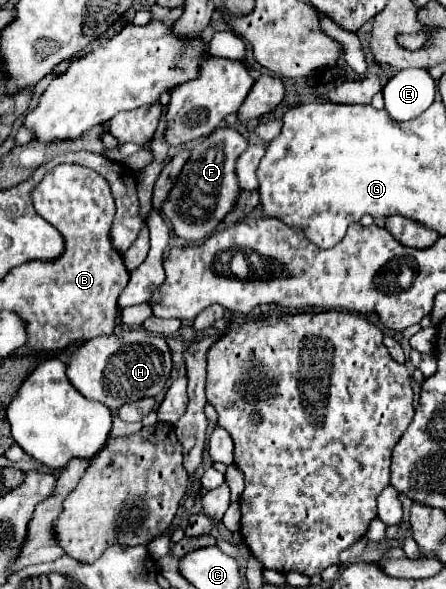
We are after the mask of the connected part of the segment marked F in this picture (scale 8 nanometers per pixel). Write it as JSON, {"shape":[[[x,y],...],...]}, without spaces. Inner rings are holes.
{"shape":[[[229,127],[213,131],[201,143],[191,149],[187,163],[183,165],[167,201],[163,201],[163,215],[169,219],[173,233],[189,243],[197,243],[209,237],[225,219],[225,215],[235,207],[241,193],[235,161],[247,149],[247,141]]]}

